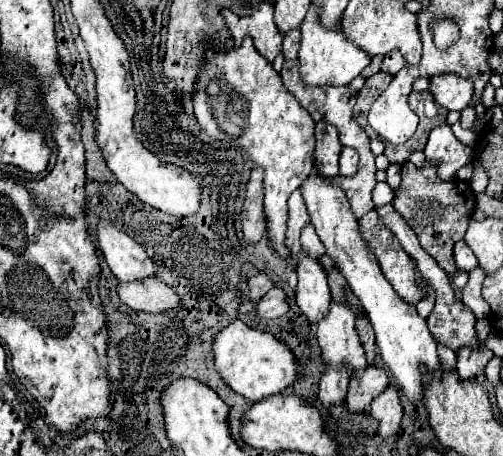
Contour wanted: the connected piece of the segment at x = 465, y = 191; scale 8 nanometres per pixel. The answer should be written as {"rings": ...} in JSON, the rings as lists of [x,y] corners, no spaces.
{"rings":[[[406,161],[402,165],[402,189],[396,191],[396,199],[392,203],[396,211],[406,219],[406,223],[414,229],[420,239],[422,249],[436,259],[436,263],[448,273],[456,273],[458,267],[454,263],[454,243],[464,237],[472,211],[476,211],[476,195],[466,181],[452,177],[448,181],[438,177],[436,165],[432,161],[424,161],[422,167]]]}

